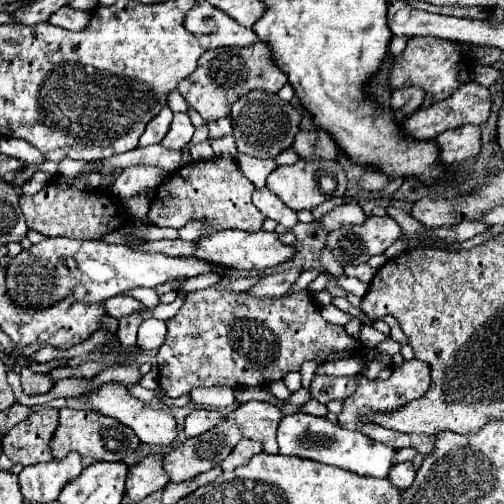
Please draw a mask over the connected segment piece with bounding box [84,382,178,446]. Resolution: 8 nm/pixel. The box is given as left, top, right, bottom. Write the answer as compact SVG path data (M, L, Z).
M118 382L102 384L98 390L92 390L92 392L84 394L84 400L88 400L88 404L92 404L94 410L98 410L100 414L110 416L110 418L116 418L122 424L130 426L136 432L136 436L144 444L148 444L148 446L170 446L178 438L178 424L176 424L172 412L160 410L160 408L152 408L150 404L140 402L138 398L130 396L130 392L128 392L126 386L122 386Z

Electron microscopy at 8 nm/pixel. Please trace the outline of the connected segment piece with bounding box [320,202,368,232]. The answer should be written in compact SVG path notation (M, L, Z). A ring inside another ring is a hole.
M350 202L350 204L342 204L338 208L334 208L332 212L328 212L324 218L322 218L322 226L326 232L332 232L332 230L338 230L342 226L350 226L350 224L362 224L368 216L364 214L364 210L356 204L356 202Z

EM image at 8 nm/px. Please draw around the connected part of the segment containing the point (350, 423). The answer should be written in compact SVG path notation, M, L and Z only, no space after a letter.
M405 360L402 364L393 368L392 374L387 380L368 380L366 376L358 376L358 388L356 392L344 400L344 412L340 412L338 422L342 428L348 430L360 430L362 434L366 434L368 438L382 442L386 446L392 448L416 448L418 454L428 456L434 450L434 442L430 434L402 434L402 432L394 432L394 430L386 430L382 426L378 426L372 420L366 420L368 414L376 414L376 412L392 412L402 408L404 404L424 396L430 388L430 368L428 364L424 364L422 360Z

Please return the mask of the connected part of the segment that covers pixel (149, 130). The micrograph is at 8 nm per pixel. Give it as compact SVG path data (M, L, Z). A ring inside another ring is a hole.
M166 104L164 110L156 118L152 118L152 122L148 122L144 134L140 136L140 146L160 144L162 138L166 136L166 132L170 130L170 122L172 122L172 110Z

